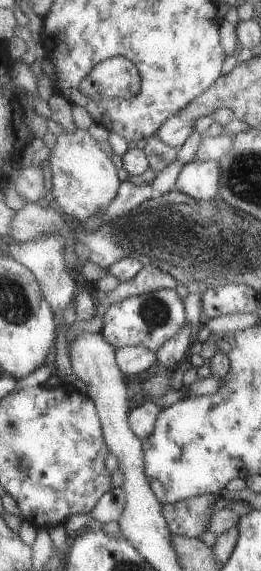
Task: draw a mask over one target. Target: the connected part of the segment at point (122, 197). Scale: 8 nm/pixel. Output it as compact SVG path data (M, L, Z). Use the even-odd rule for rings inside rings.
M129 181L122 182L120 193L103 213L102 224L121 219L135 207L143 206L149 199L155 198L157 191L151 187L151 184L149 182L137 186Z

